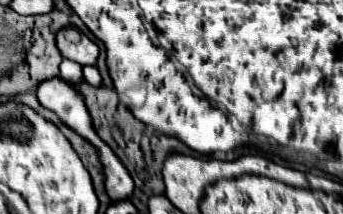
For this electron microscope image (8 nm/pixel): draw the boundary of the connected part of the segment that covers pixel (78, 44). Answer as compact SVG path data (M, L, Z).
M65 29L57 33L57 47L65 59L77 61L81 65L95 65L99 57L99 47L93 39L89 39L87 35L81 35L81 39L73 43L65 37Z

